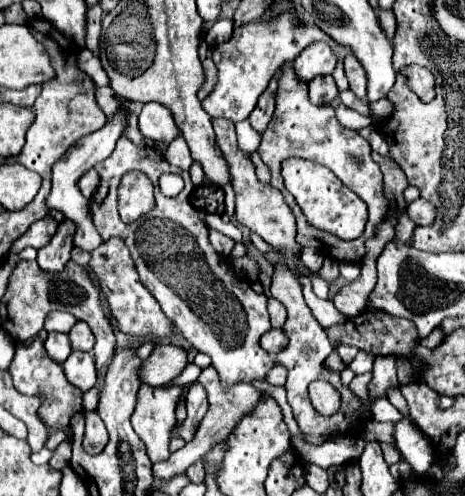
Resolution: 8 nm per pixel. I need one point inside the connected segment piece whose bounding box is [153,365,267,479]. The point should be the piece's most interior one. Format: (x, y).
(226, 410)

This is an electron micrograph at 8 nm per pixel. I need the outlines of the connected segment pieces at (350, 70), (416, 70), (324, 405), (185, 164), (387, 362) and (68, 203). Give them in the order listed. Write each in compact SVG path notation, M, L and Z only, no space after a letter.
M349 55L345 59L345 75L349 79L349 89L359 99L367 99L367 75L365 75L365 69L361 67L361 63L357 61L357 57Z
M411 65L405 69L405 75L409 77L409 85L421 97L421 101L429 103L435 99L435 78L429 69Z
M315 381L311 387L309 387L309 395L311 395L311 401L315 405L315 409L321 413L321 415L333 415L337 409L339 409L339 393L337 389L333 389L333 385L329 383L323 383L323 381Z
M182 135L169 144L164 157L173 167L179 167L185 171L189 171L189 167L193 163L189 147Z
M391 355L389 357L375 357L373 379L371 379L371 401L375 397L387 395L387 389L395 387L395 385L399 385L395 359Z
M123 99L121 109L113 115L111 121L107 121L107 123L105 123L101 129L97 129L95 133L81 137L81 141L77 141L77 145L73 145L73 147L69 149L69 153L65 153L65 157L61 157L61 161L57 161L57 163L53 165L53 187L51 187L51 193L49 193L47 201L45 201L45 203L47 203L47 209L49 209L49 211L51 211L51 209L57 209L57 211L61 211L67 219L71 219L71 221L75 223L73 245L75 245L75 247L81 247L81 249L85 249L85 251L97 249L97 245L101 245L103 239L101 239L101 235L97 233L97 229L95 229L95 225L93 225L91 211L89 211L89 201L81 195L81 191L79 191L79 187L77 187L77 181L79 181L81 175L87 173L93 165L105 161L105 159L113 153L117 139L123 135L123 131L125 131L125 127L127 127L129 105L131 105L131 101Z

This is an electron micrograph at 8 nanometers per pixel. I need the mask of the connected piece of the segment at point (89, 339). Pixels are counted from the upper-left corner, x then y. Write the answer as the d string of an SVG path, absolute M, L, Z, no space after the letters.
M77 321L73 325L73 329L69 331L69 339L71 339L71 347L75 351L91 351L95 345L95 337L83 321Z

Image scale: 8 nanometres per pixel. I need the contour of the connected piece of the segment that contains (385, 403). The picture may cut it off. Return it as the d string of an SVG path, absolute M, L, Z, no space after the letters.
M378 398L372 404L372 416L378 422L396 423L405 418L390 402L385 398Z

